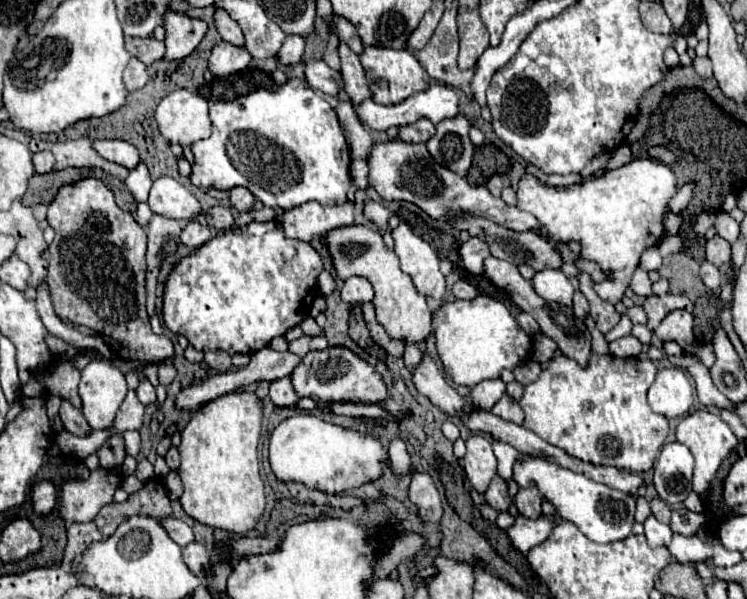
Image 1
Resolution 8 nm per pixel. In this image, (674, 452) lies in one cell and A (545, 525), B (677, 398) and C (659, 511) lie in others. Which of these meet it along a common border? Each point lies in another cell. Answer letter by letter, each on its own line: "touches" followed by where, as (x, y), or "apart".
A: apart
B: apart
C: touches (665, 501)

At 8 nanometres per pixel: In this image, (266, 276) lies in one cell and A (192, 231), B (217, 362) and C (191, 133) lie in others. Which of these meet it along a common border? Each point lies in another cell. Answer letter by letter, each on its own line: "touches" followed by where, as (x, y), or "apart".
A: touches (204, 243)
B: touches (220, 349)
C: apart

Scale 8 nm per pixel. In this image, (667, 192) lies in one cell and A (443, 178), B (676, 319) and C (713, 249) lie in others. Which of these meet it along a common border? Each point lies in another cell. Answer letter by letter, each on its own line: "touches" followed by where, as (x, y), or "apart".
A: touches (532, 214)
B: apart
C: apart

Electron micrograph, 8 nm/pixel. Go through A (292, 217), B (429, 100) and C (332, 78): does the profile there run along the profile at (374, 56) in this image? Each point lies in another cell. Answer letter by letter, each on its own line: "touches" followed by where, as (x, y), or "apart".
A: apart
B: touches (400, 101)
C: apart

